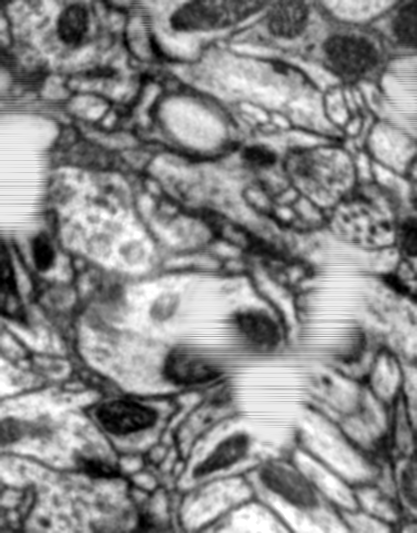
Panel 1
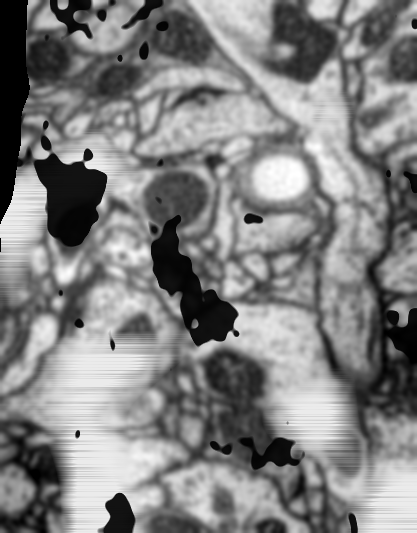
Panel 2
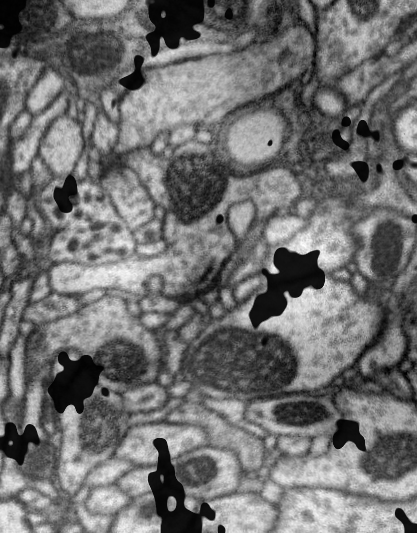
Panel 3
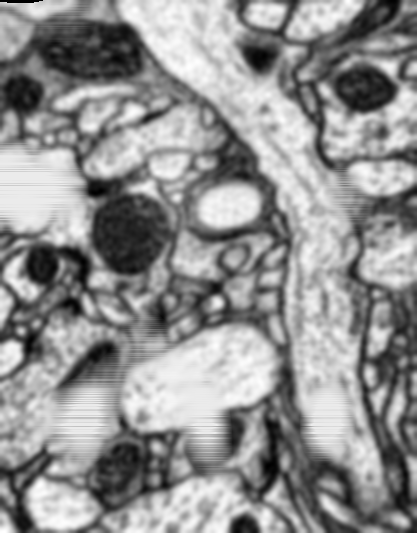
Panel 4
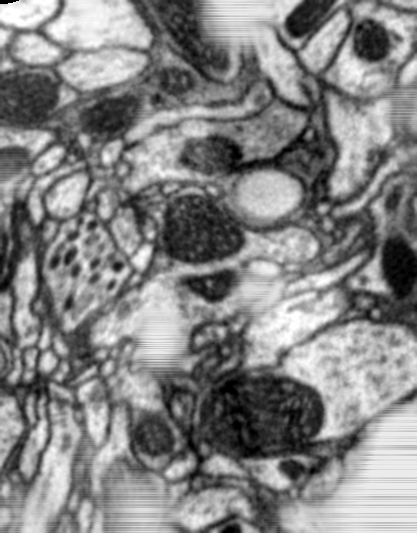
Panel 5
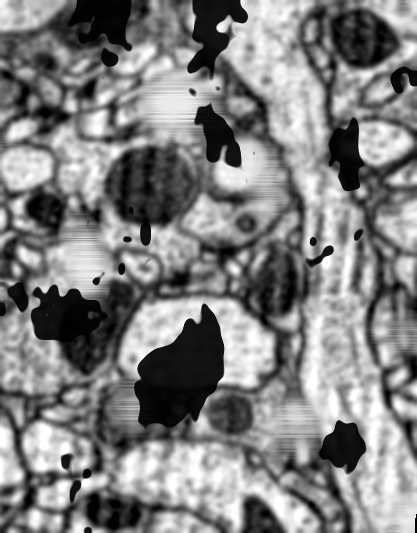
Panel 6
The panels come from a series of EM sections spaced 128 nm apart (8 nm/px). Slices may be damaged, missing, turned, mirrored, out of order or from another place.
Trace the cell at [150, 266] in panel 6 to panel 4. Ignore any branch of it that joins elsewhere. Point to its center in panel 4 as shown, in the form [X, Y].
[112, 309]

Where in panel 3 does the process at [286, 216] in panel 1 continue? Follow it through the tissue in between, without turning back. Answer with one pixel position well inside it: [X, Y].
[146, 250]

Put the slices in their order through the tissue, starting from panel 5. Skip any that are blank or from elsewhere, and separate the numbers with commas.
5, 3, 1, 2, 4, 6

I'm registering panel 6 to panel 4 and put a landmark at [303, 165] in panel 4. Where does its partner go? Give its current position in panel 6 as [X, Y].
[310, 121]

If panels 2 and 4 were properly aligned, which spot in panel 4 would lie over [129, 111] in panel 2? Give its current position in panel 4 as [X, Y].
[62, 133]

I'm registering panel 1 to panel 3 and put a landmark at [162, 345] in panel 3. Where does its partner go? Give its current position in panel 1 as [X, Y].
[301, 323]

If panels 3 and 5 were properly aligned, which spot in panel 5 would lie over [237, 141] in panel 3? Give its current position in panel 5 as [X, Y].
[241, 202]

